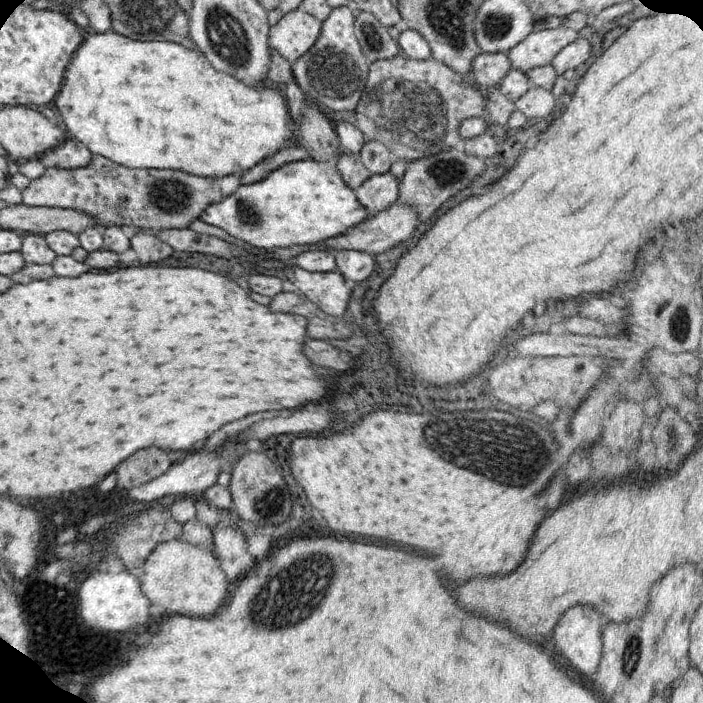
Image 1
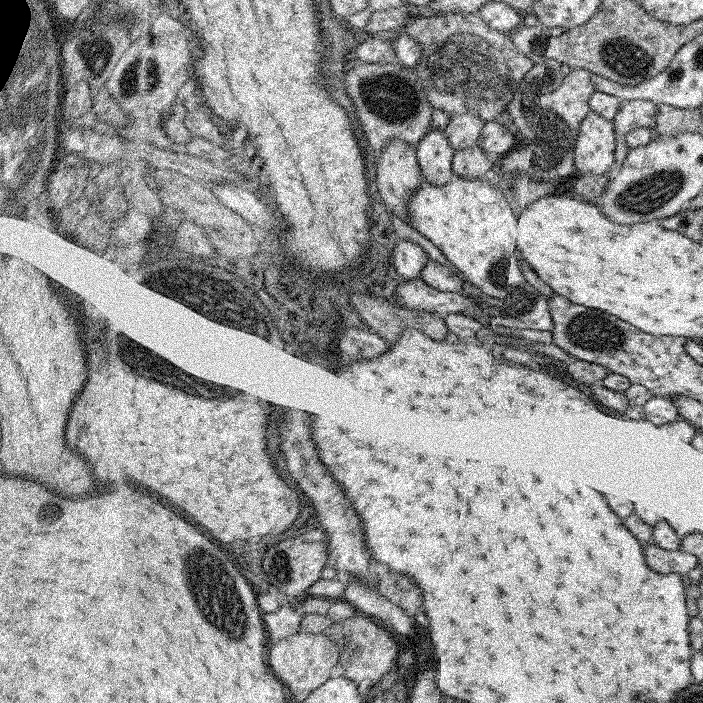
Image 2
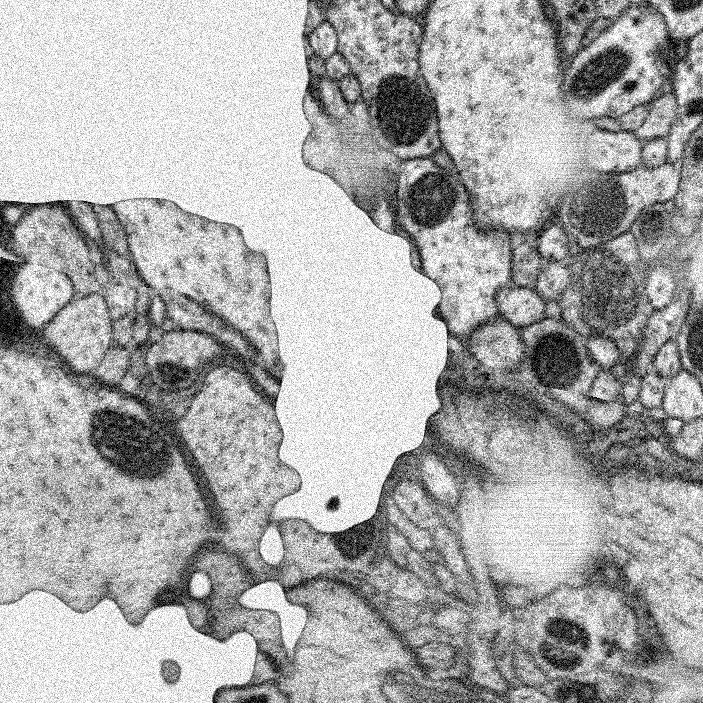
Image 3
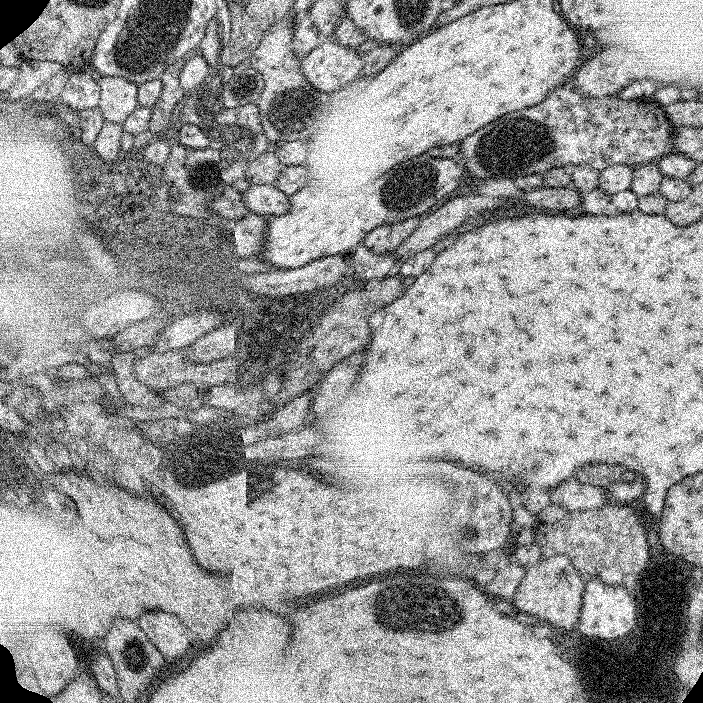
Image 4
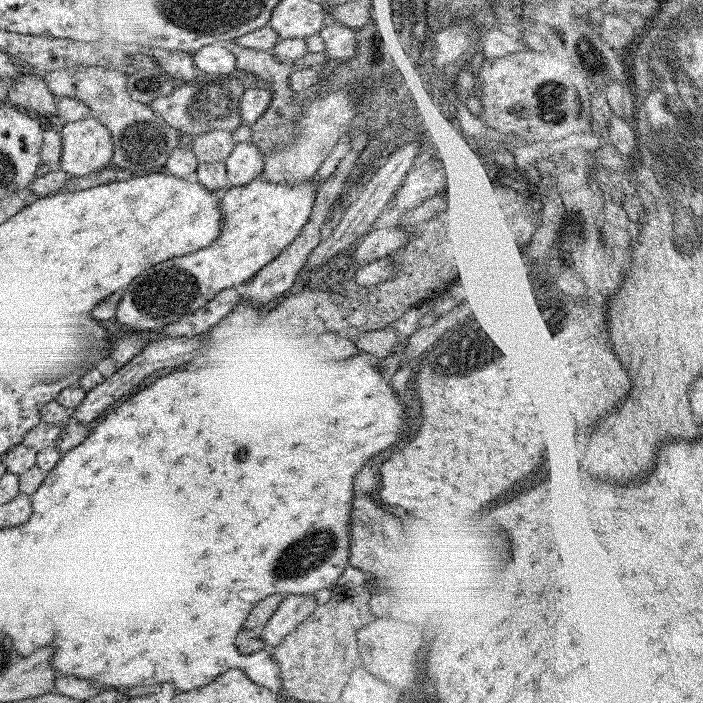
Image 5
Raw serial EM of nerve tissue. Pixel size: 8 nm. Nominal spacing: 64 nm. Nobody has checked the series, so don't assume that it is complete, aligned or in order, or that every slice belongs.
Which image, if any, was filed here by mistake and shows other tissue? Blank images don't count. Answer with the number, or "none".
none

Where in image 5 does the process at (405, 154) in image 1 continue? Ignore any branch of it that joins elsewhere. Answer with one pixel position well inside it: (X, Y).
(192, 108)

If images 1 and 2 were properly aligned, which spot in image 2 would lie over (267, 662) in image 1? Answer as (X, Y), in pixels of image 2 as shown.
(211, 666)

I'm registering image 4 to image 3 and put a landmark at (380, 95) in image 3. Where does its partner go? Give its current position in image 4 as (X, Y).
(536, 158)

